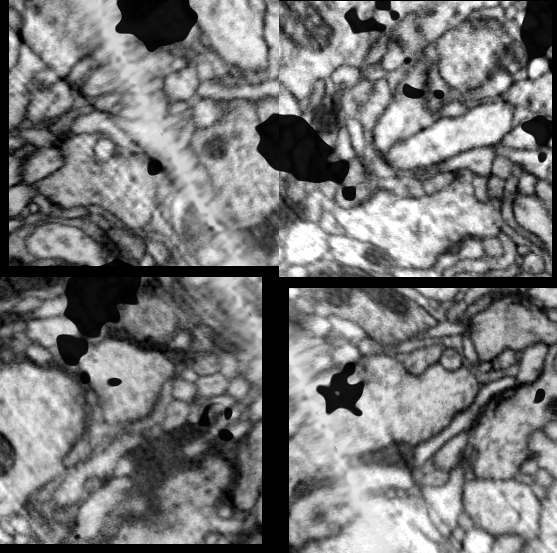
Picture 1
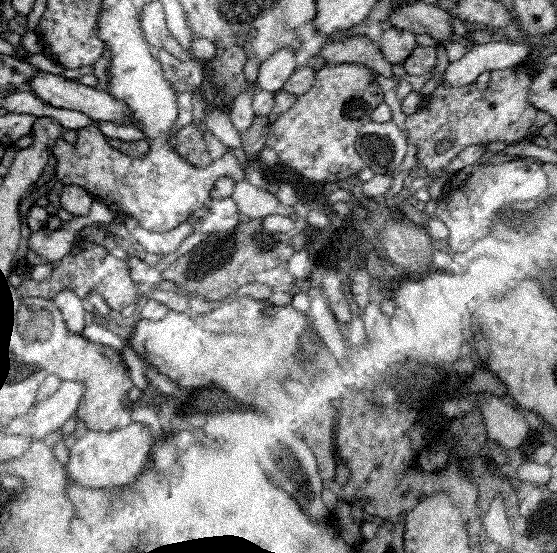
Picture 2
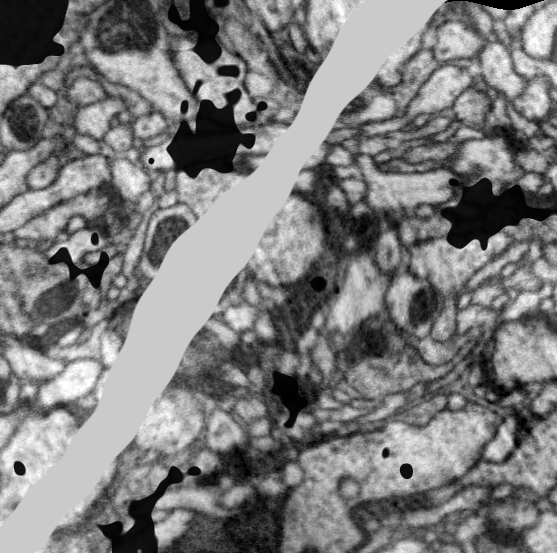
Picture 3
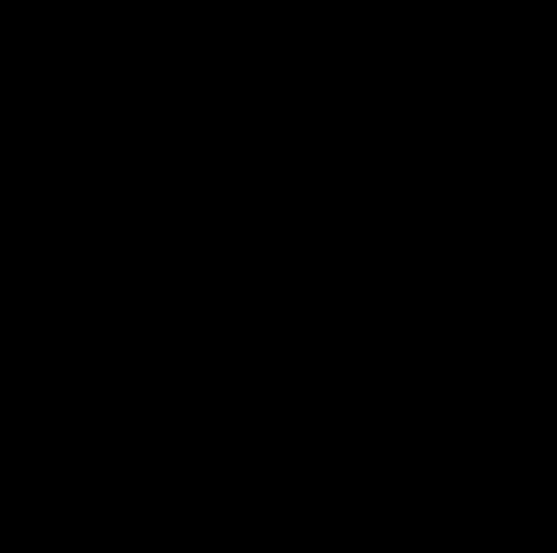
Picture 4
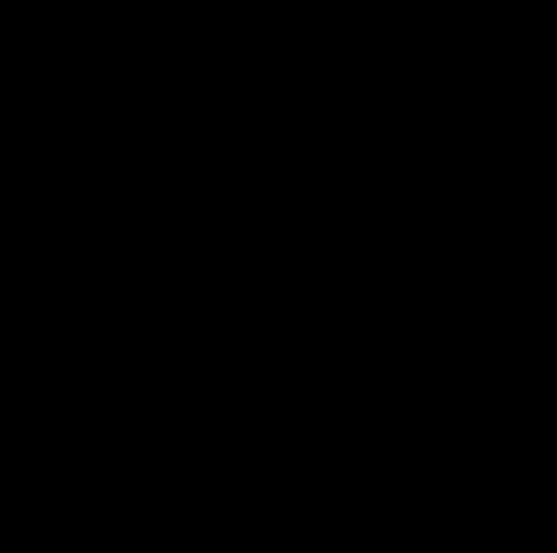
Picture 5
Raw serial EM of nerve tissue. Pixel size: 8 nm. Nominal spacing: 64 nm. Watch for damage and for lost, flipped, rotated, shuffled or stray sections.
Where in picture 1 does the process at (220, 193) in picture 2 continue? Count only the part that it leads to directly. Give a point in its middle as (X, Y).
(329, 225)

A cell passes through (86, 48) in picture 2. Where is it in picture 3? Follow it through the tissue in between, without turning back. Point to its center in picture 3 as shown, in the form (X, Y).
(471, 107)

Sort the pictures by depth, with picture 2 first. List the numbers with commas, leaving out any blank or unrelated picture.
2, 1, 3

